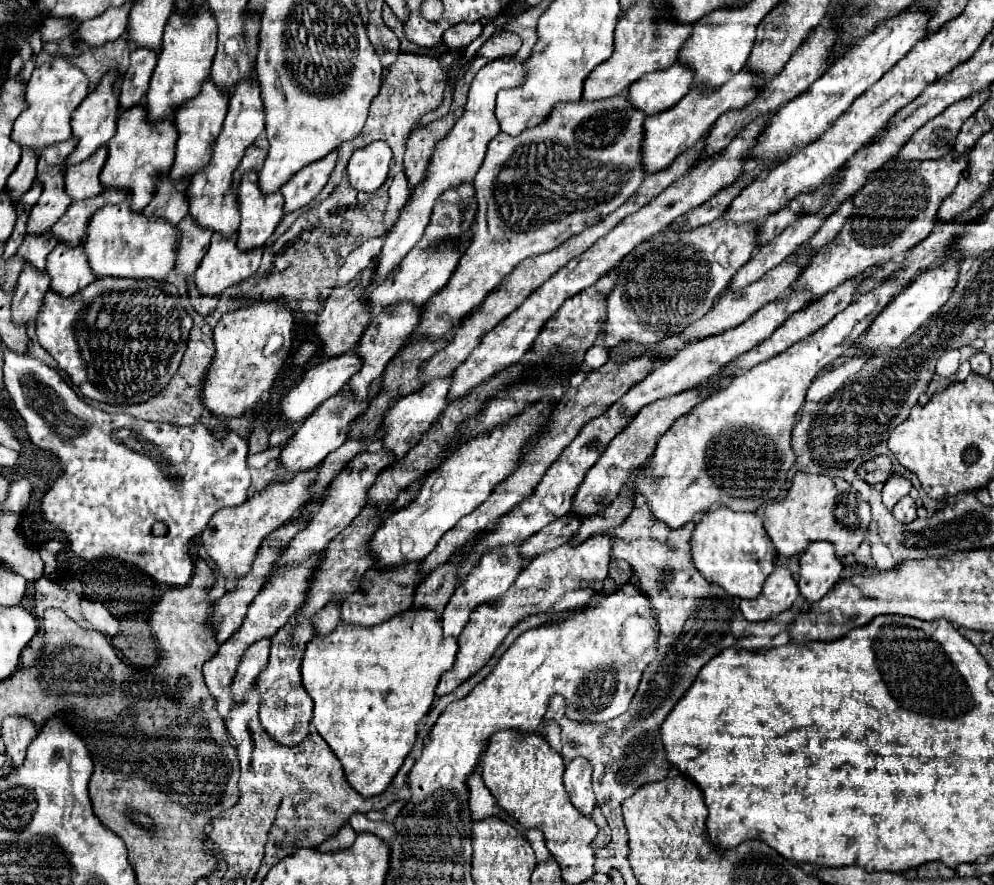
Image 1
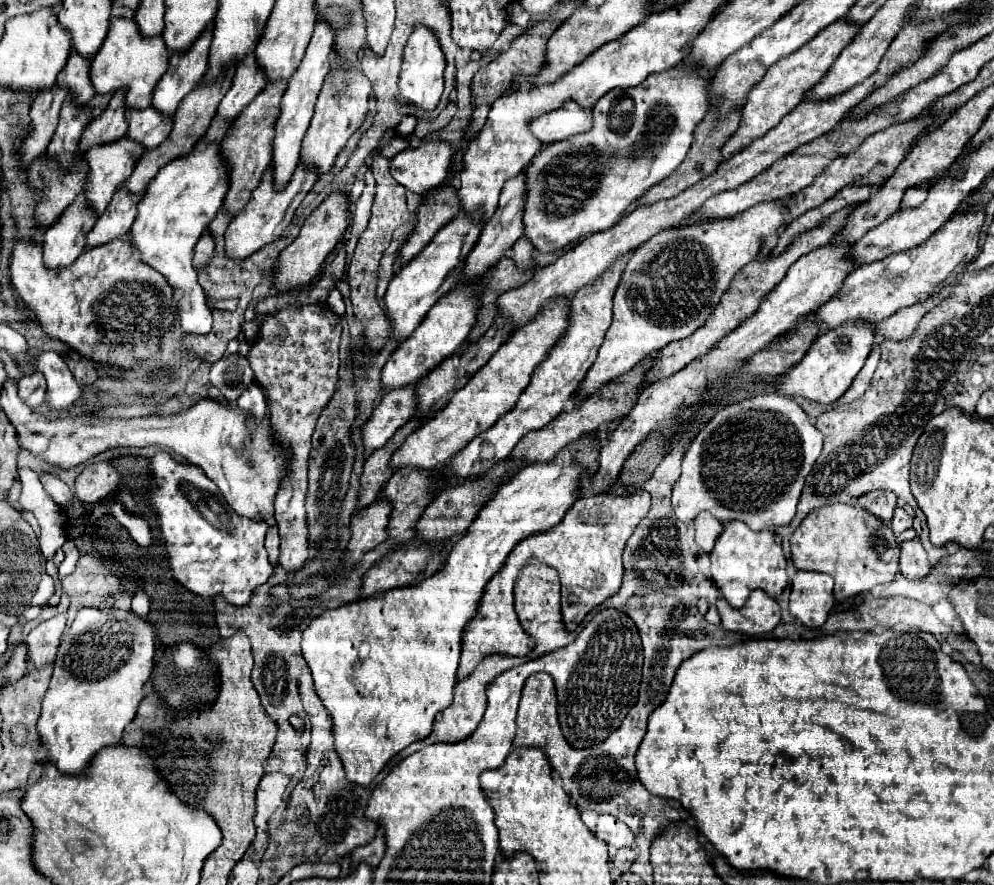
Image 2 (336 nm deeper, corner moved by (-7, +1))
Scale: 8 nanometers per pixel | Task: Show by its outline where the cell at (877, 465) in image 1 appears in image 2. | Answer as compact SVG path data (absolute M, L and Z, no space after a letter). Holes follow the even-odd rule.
M876 489L874 493L866 493L866 495L858 497L858 505L864 507L866 511L874 513L882 521L890 521L892 519L892 513L896 509L896 497L890 491Z

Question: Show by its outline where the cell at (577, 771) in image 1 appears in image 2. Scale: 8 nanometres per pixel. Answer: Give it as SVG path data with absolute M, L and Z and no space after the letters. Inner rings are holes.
M602 813L598 817L598 825L596 825L596 831L594 835L602 841L606 841L612 849L620 849L624 845L634 845L634 835L632 831L614 815L606 815Z

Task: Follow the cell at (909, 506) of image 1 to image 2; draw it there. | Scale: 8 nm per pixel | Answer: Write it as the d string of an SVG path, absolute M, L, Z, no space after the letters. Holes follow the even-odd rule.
M918 539L900 543L900 571L908 577L920 577L930 571L930 563Z

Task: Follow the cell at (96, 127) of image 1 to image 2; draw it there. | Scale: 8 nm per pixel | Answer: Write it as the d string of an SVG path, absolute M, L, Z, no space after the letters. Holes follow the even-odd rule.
M114 19L100 53L92 61L90 81L96 89L96 95L124 91L124 105L128 109L146 109L150 105L154 85L168 69L168 59L170 53L162 37L140 37L132 19Z

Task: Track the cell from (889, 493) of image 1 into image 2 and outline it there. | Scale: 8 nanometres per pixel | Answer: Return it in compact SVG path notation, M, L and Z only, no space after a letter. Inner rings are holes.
M900 505L896 507L894 517L890 521L890 527L894 529L894 533L902 533L902 531L906 531L906 529L912 527L912 517L904 511L904 507L900 507Z

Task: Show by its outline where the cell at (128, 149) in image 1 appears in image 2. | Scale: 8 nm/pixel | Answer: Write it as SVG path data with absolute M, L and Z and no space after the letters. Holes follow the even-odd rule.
M208 27L184 55L174 53L170 57L170 67L152 93L152 107L166 119L170 119L180 101L200 85L206 73L210 33L212 29Z

